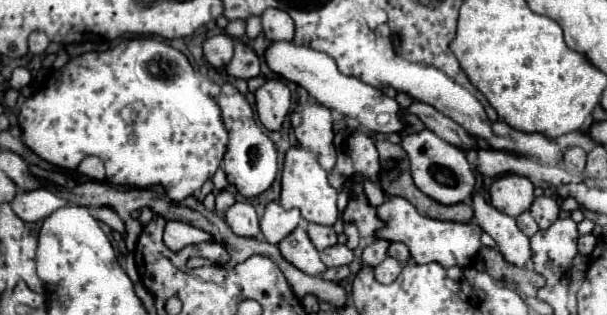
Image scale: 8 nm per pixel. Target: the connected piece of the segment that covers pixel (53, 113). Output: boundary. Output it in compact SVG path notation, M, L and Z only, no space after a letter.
M145 37L141 39L139 43L141 47L137 47L137 59L127 59L127 41L123 41L121 45L117 45L115 49L109 49L109 51L103 51L103 53L85 53L85 55L79 55L79 57L73 57L69 59L69 63L61 69L57 69L51 79L47 81L47 85L33 93L31 97L25 99L25 103L21 105L21 111L19 111L19 127L21 127L21 139L23 143L31 150L35 151L41 159L49 161L50 164L58 166L63 169L77 169L81 161L87 157L87 155L97 155L99 159L103 159L105 163L105 171L107 171L107 181L114 186L119 187L132 187L145 189L151 187L151 185L161 185L165 189L165 193L173 199L173 201L183 201L185 197L193 195L195 191L201 189L201 185L213 177L213 173L219 169L221 161L223 161L223 153L227 149L227 131L221 123L221 111L219 111L219 105L213 97L205 95L199 87L199 81L193 73L193 67L191 63L187 61L187 57L157 41L157 39L151 39L151 37Z

